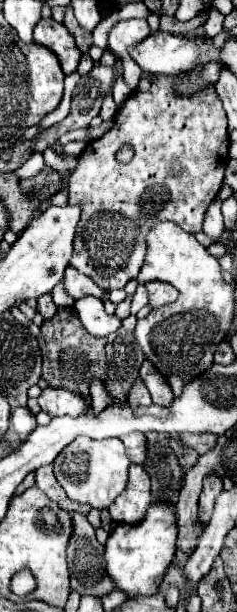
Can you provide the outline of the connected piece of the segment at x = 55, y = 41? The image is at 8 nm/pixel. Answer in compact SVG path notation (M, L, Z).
M42 19L34 27L34 41L56 53L64 75L70 75L78 69L82 53L62 23L56 23L54 19Z

